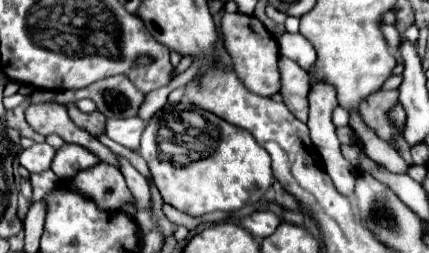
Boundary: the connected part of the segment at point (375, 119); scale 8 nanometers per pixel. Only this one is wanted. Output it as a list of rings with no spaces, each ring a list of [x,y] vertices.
[[[380,90],[370,96],[364,104],[360,104],[360,114],[366,124],[390,146],[396,146],[394,140],[400,130],[390,122],[390,110],[398,104],[398,90]]]

